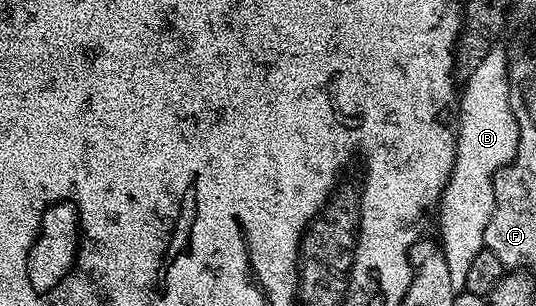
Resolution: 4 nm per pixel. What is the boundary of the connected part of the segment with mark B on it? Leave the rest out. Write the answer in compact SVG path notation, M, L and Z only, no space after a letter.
M489 51L460 89L459 111L455 116L457 153L439 201L439 247L447 258L447 274L457 290L464 289L471 262L485 248L487 222L491 222L493 213L493 175L504 164L512 162L517 152L519 130L517 115L509 105L509 64L504 54L497 51Z

